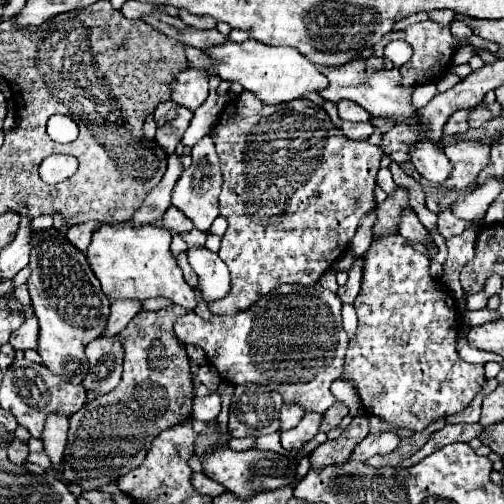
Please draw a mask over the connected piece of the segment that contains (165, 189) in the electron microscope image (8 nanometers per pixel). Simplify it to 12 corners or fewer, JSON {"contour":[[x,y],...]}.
{"contour":[[177,153],[169,157],[159,185],[149,191],[131,221],[155,223],[171,205],[171,191],[183,173]]}

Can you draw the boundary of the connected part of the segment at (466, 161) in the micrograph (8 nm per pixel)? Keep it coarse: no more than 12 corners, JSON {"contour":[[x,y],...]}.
{"contour":[[479,141],[445,145],[453,175],[445,191],[469,189],[489,163],[489,145]]}

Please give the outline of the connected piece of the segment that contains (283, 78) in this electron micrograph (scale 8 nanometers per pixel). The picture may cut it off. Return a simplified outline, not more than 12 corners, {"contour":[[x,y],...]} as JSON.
{"contour":[[227,39],[207,75],[267,105],[329,85],[293,47]]}

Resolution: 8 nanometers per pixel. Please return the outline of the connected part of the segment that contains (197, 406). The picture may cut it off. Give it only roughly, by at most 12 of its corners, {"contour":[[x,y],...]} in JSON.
{"contour":[[217,393],[195,397],[191,419],[215,421],[221,411]]}

